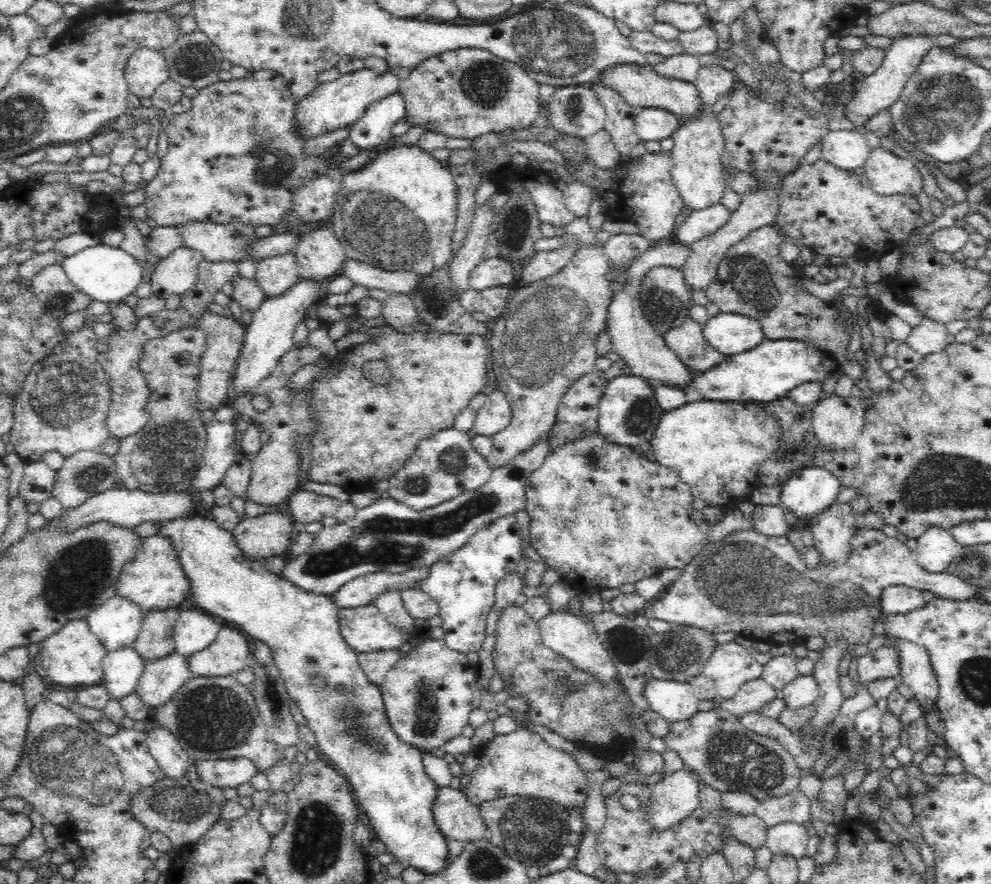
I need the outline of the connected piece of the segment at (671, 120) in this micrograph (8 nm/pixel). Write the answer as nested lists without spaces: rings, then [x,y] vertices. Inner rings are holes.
[[[643,107],[635,114],[635,134],[640,141],[660,141],[671,138],[679,128],[680,119],[657,107]]]

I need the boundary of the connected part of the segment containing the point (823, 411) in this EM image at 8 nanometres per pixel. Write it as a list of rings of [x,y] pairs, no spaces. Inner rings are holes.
[[[824,397],[812,407],[812,428],[824,449],[853,449],[865,423],[865,409],[859,397]]]

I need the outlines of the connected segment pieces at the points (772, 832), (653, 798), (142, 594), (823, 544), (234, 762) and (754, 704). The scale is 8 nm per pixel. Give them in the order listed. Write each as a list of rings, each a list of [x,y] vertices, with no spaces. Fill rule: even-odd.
[[[782,822],[767,828],[766,848],[774,854],[785,854],[799,859],[806,854],[806,844],[812,833],[809,824],[796,824],[794,822]]]
[[[688,768],[662,775],[661,779],[650,785],[650,814],[648,823],[658,830],[669,829],[672,825],[682,822],[700,807],[699,794],[702,792],[702,782]]]
[[[156,534],[139,538],[139,551],[122,567],[116,583],[116,595],[134,602],[140,611],[177,608],[190,594],[190,583],[177,559],[171,540]]]
[[[834,502],[821,512],[818,522],[811,531],[814,547],[825,564],[842,564],[850,554],[850,540],[853,536],[855,515],[850,502]]]
[[[242,757],[230,760],[201,760],[196,761],[195,765],[200,781],[221,789],[242,786],[258,772],[250,759]]]
[[[757,678],[745,682],[739,691],[728,700],[723,700],[720,709],[728,711],[734,717],[742,717],[749,712],[759,712],[767,702],[773,701],[780,693],[774,690],[764,679]]]

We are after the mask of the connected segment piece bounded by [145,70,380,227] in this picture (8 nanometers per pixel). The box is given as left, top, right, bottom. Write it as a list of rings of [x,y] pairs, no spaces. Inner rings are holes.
[[[258,70],[258,72],[249,71],[245,78],[231,79],[229,81],[216,81],[214,84],[210,84],[201,88],[198,91],[198,95],[191,98],[192,107],[190,110],[179,115],[175,115],[171,118],[170,124],[165,127],[168,136],[168,154],[161,160],[161,166],[158,170],[156,177],[150,182],[147,182],[145,186],[145,206],[147,210],[147,216],[152,218],[156,222],[157,226],[176,226],[184,224],[190,221],[200,221],[203,223],[218,223],[218,224],[230,224],[230,223],[246,223],[252,226],[260,226],[261,224],[268,224],[268,226],[276,227],[281,222],[283,214],[291,209],[291,202],[293,201],[294,191],[298,190],[300,186],[304,186],[304,182],[314,176],[314,174],[320,174],[320,172],[328,172],[330,168],[336,168],[336,166],[342,166],[344,168],[345,175],[358,171],[360,168],[372,162],[374,156],[380,155],[379,150],[360,152],[355,157],[349,158],[345,162],[338,162],[334,160],[334,157],[328,159],[323,156],[320,157],[306,157],[304,155],[304,144],[306,141],[298,138],[296,132],[296,121],[294,121],[294,114],[298,106],[298,100],[294,99],[294,96],[289,91],[285,80],[274,70]]]

